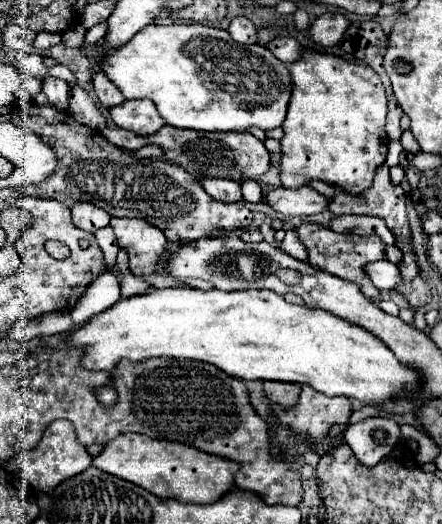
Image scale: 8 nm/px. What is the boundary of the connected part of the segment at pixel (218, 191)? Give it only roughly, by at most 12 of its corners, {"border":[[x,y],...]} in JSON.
{"border":[[219,177],[199,183],[217,201],[241,201],[241,185]]}

